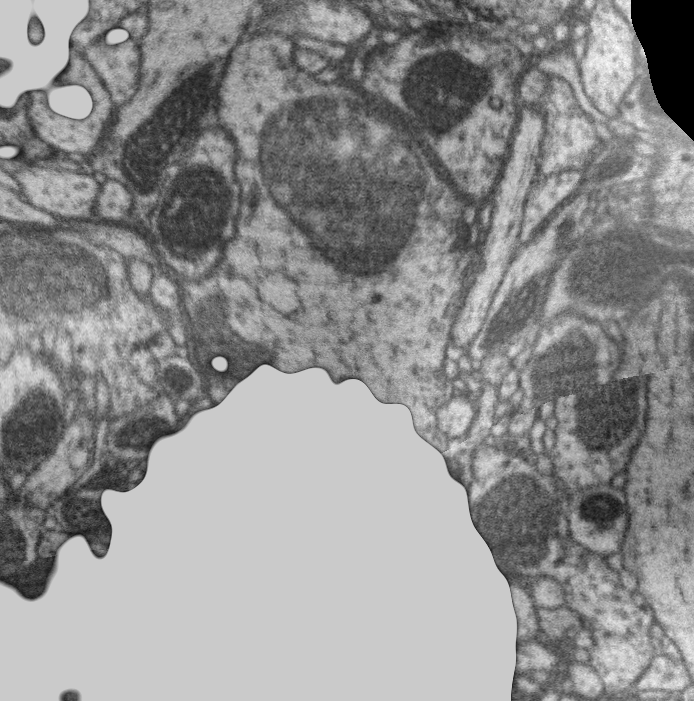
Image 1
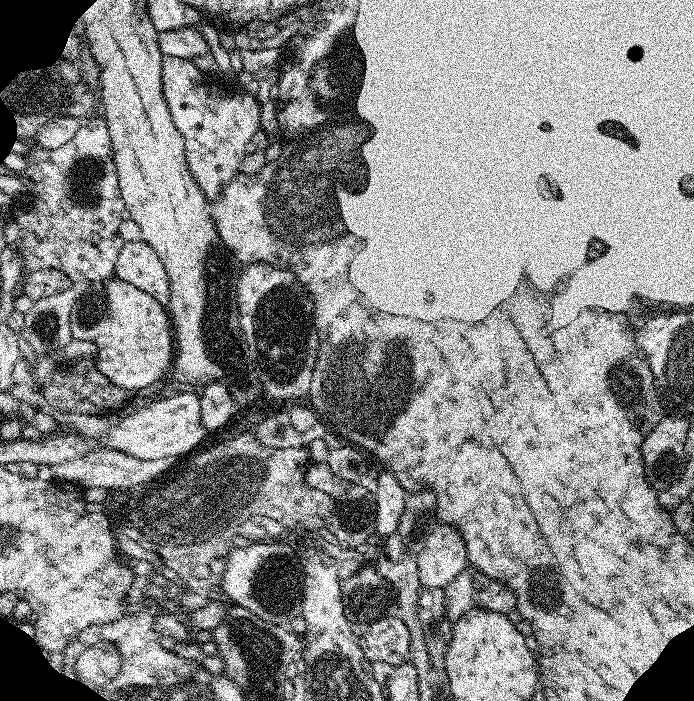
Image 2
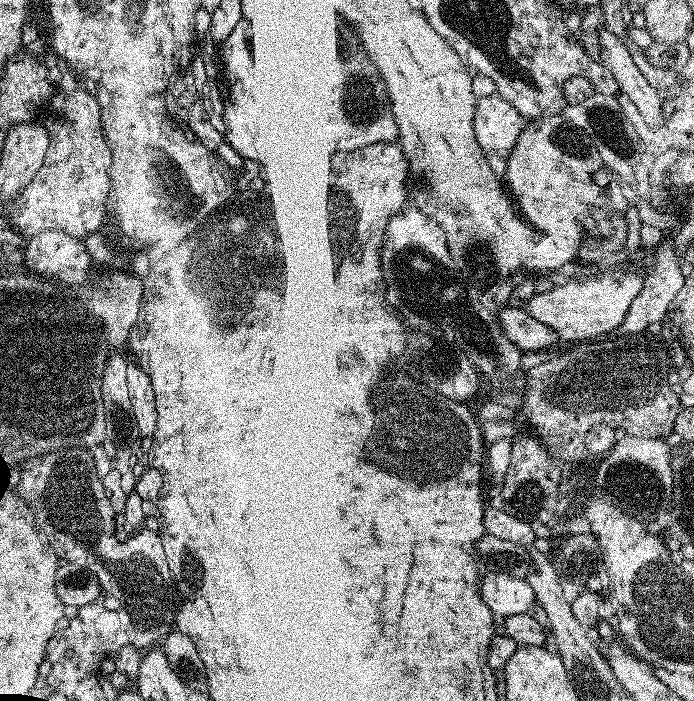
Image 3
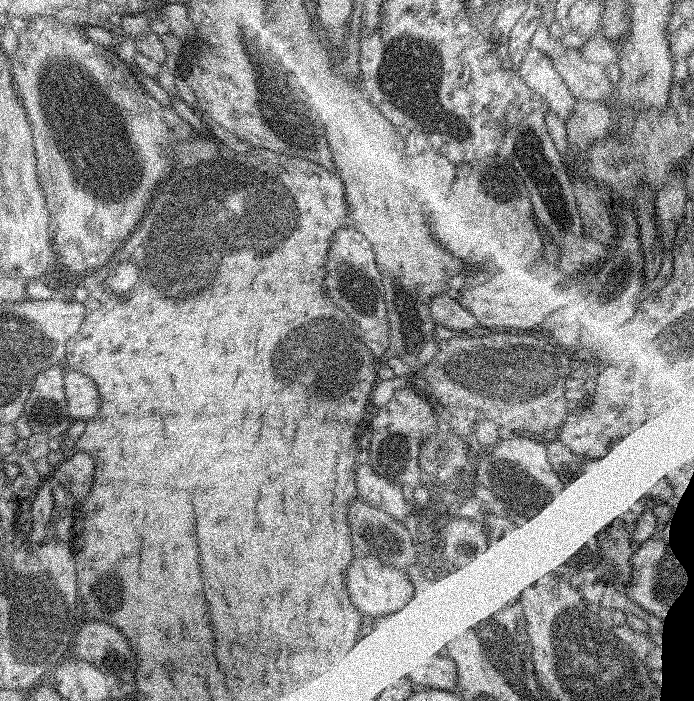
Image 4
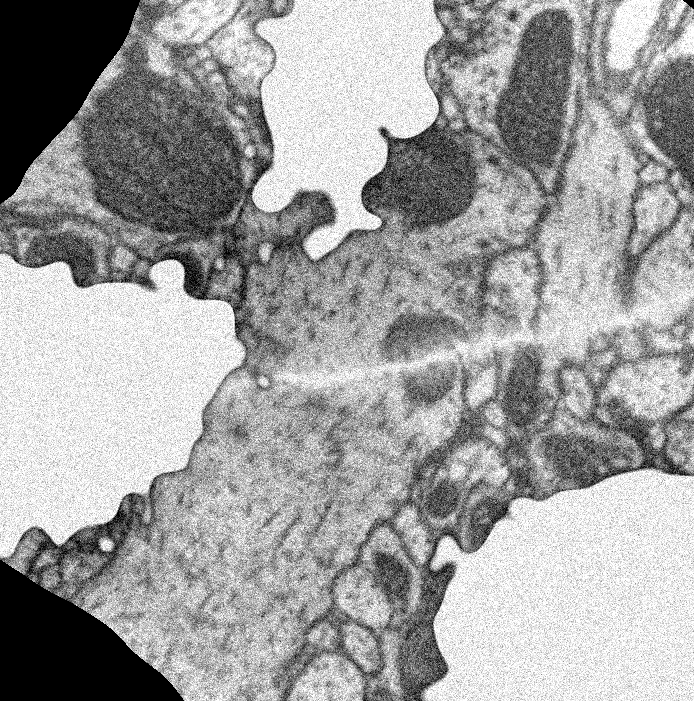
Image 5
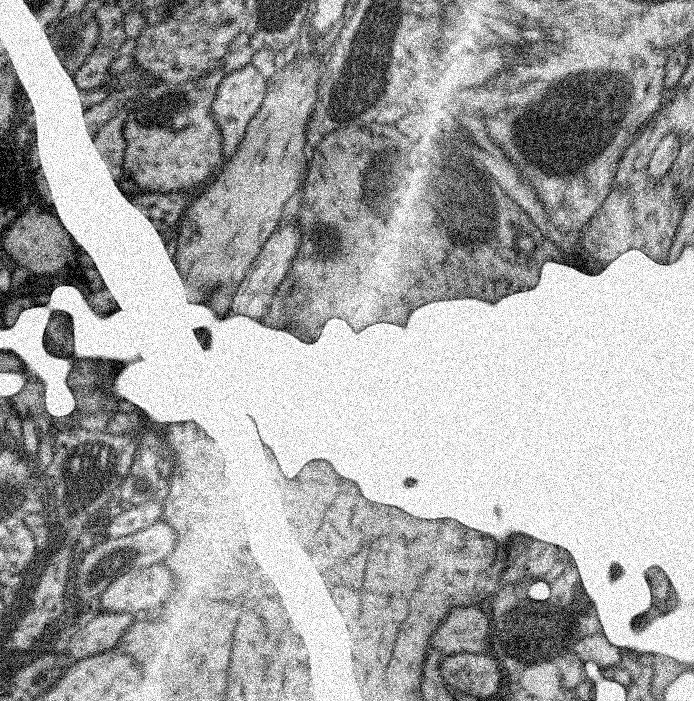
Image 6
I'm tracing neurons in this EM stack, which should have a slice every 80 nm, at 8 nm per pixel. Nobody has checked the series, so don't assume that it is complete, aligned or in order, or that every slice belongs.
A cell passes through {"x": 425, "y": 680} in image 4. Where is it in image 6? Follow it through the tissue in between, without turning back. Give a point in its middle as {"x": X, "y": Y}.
{"x": 99, "y": 633}

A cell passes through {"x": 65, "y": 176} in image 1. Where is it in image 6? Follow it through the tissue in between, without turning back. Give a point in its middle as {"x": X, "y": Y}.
{"x": 38, "y": 241}

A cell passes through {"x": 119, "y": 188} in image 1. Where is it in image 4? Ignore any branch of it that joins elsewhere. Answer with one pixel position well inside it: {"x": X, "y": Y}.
{"x": 447, "y": 313}

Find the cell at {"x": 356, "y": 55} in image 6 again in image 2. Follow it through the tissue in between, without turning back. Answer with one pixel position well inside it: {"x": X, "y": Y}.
{"x": 218, "y": 123}

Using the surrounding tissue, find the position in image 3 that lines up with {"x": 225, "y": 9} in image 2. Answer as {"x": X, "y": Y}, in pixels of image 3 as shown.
{"x": 181, "y": 41}

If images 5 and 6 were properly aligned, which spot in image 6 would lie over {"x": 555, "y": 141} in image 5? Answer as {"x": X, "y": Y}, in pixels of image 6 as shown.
{"x": 336, "y": 89}

